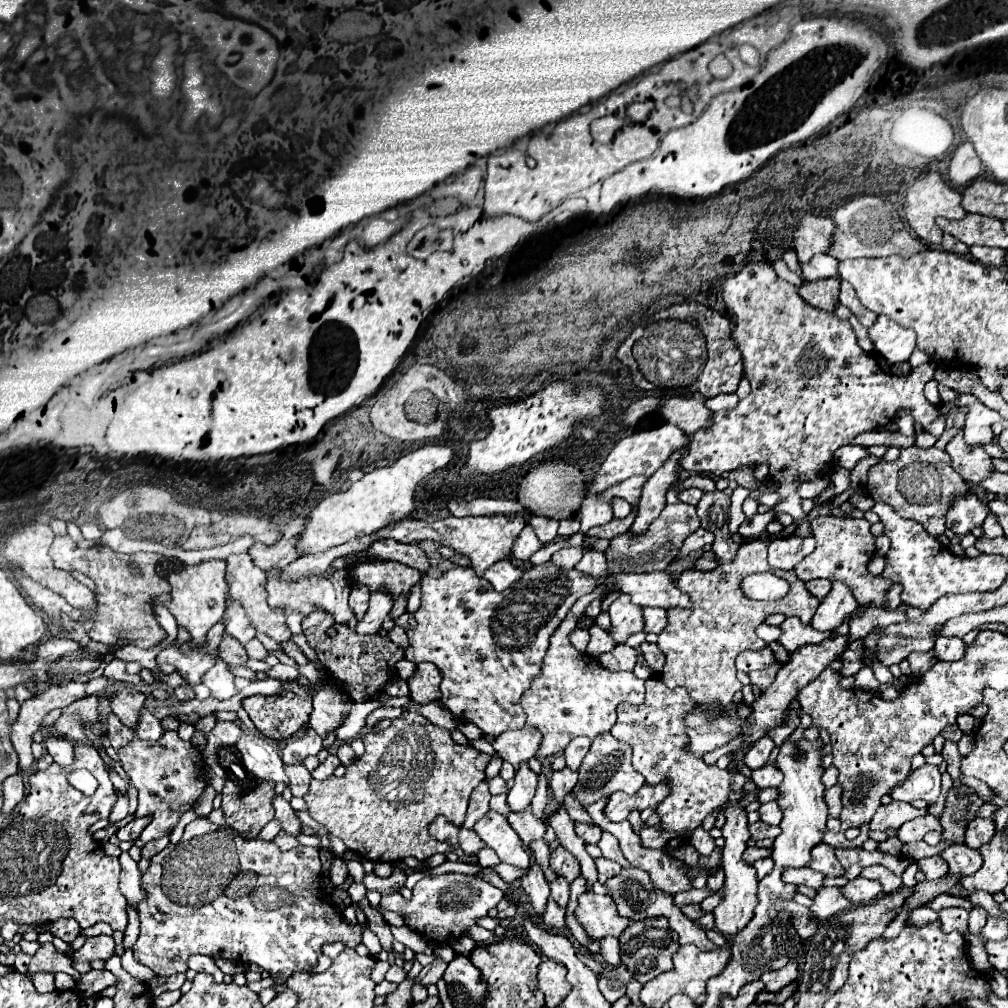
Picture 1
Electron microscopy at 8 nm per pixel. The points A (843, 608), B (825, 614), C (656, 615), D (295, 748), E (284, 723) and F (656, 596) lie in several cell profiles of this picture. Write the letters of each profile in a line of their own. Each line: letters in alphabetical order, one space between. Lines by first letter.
A B
C
D
E
F

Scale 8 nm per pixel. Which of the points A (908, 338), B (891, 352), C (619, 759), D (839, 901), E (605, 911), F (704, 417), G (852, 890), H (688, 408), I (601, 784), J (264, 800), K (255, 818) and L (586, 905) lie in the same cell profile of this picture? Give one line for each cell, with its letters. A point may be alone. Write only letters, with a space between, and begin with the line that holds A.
A B
C I
D
E L
F H
G
J K

